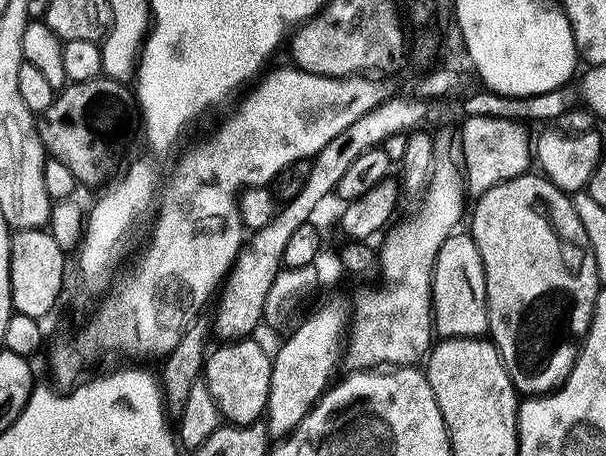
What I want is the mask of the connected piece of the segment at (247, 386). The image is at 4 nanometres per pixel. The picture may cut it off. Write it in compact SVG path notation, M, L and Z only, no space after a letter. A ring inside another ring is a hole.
M245 340L243 342L229 342L219 347L221 350L213 349L206 359L203 377L210 388L210 396L220 409L221 419L225 423L233 426L252 426L261 421L268 411L268 401L270 400L271 374L273 368L273 355L263 350L256 343L256 340Z

